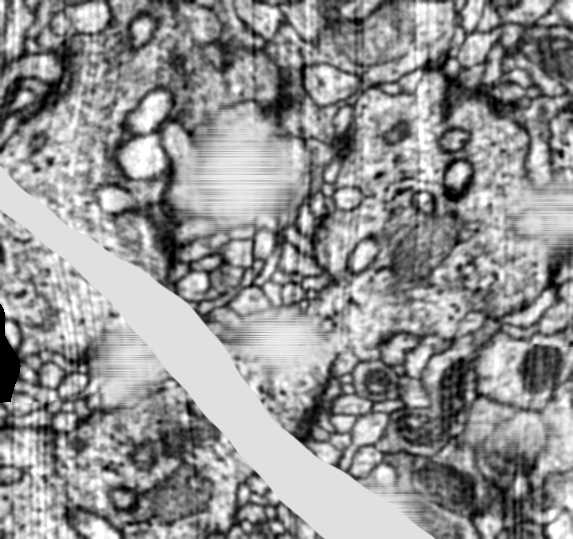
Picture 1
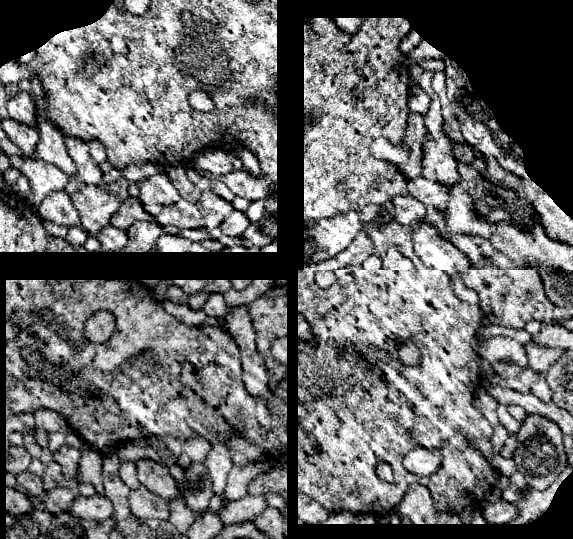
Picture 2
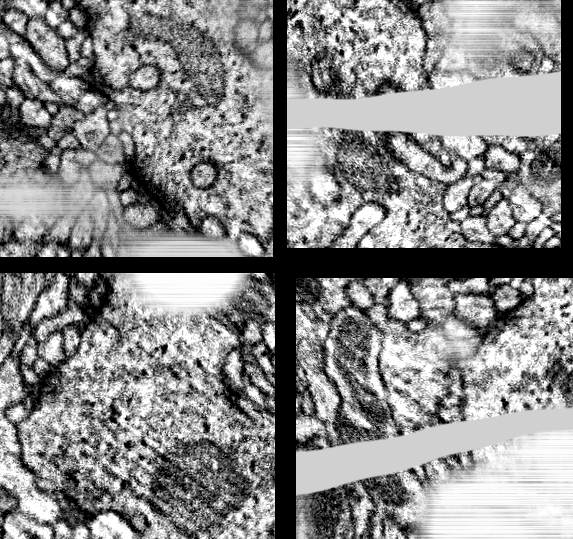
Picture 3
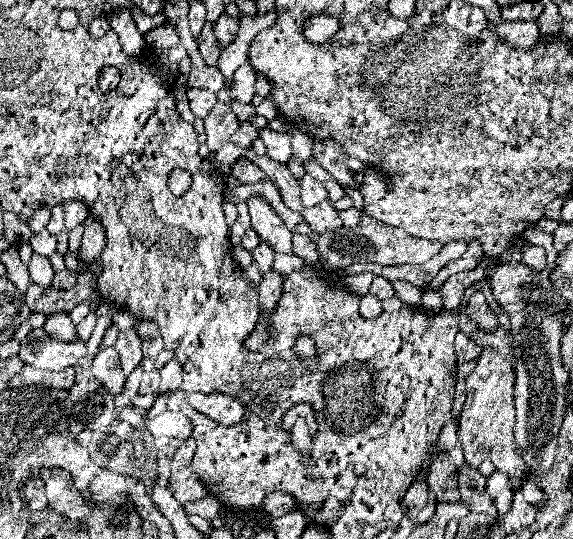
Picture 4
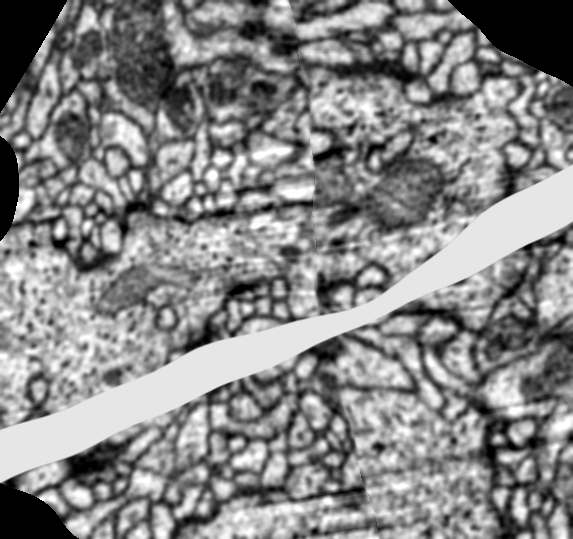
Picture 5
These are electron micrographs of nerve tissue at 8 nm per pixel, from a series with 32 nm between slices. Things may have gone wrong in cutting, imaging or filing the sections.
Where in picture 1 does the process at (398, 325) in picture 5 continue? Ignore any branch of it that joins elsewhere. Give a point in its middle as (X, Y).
(332, 172)

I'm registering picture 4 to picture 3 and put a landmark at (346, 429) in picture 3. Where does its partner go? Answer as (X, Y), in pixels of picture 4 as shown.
(565, 315)

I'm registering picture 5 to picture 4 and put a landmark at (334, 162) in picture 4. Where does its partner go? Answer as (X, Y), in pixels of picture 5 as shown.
(310, 477)

